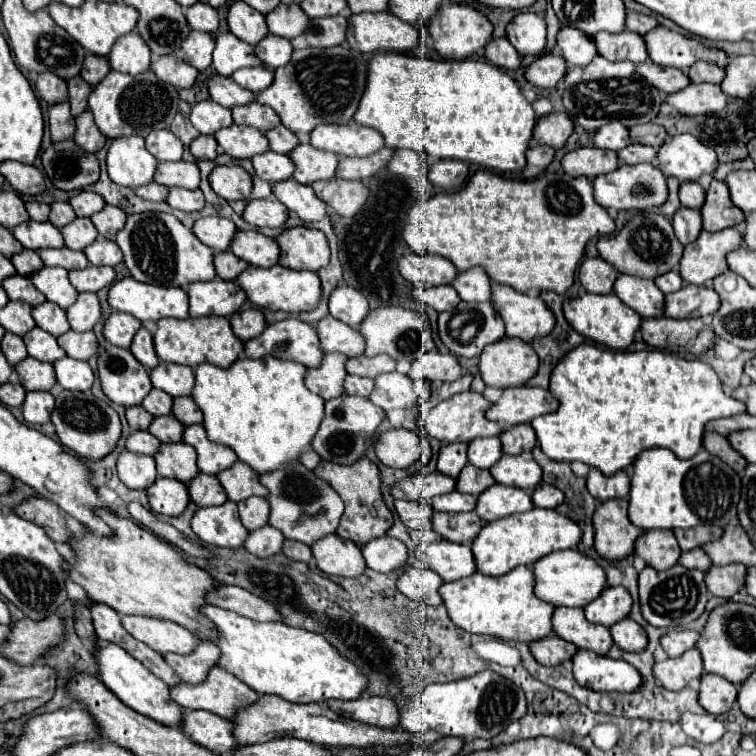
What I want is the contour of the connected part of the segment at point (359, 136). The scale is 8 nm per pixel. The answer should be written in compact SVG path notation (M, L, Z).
M356 122L344 124L318 124L310 142L318 150L328 150L338 156L368 156L384 146L384 138L378 130L360 126Z

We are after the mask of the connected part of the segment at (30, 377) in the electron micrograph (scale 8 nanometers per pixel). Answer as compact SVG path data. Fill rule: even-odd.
M26 358L20 360L14 370L20 376L20 384L26 390L50 390L56 384L56 376L54 376L54 368L48 362L40 362L34 358Z

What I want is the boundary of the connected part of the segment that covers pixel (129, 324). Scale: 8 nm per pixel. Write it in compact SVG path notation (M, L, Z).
M112 312L106 322L104 322L104 338L108 342L112 342L114 346L120 348L130 348L130 342L134 338L134 334L140 328L140 320L136 320L130 314L120 314L120 312Z

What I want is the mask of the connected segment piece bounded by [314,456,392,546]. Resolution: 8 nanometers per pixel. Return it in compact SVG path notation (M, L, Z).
M366 456L362 460L358 460L358 464L352 466L342 466L342 464L330 464L330 462L320 462L314 470L320 478L328 480L332 484L332 488L340 494L340 498L346 504L346 510L342 514L340 526L336 530L338 536L352 540L358 546L364 546L368 540L372 538L380 538L382 534L388 532L388 528L392 526L392 514L386 508L382 494L380 494L380 472L378 466L374 462L370 462Z

